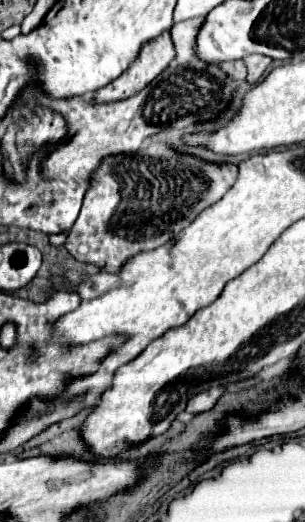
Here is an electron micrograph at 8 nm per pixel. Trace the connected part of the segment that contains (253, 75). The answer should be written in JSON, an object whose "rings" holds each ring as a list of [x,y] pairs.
{"rings":[[[246,56],[244,62],[246,62],[246,68],[248,68],[248,78],[246,78],[248,84],[256,84],[262,78],[264,70],[268,68],[268,64],[272,60],[266,58],[266,56]]]}

